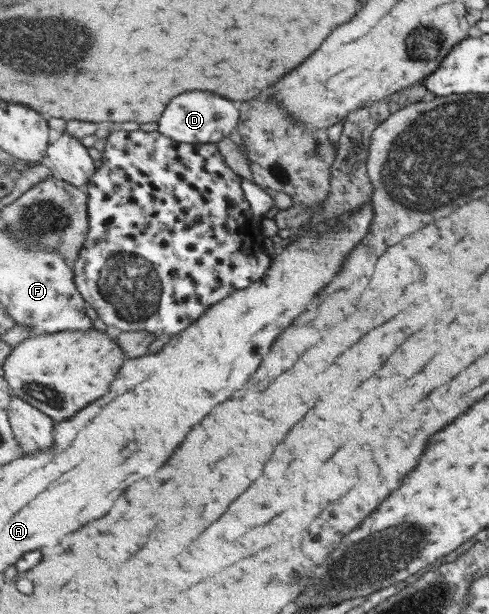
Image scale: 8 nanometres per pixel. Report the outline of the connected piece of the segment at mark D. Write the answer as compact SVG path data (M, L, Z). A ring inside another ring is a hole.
M187 92L171 100L171 106L167 106L163 118L158 122L158 131L175 139L175 142L216 143L236 130L240 122L239 110L231 100L225 100L211 92Z

